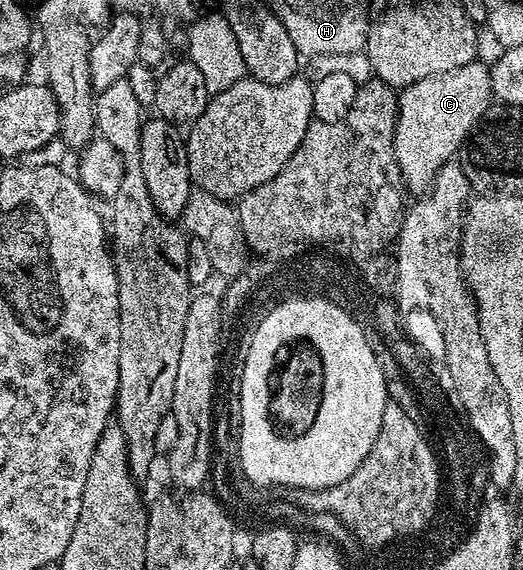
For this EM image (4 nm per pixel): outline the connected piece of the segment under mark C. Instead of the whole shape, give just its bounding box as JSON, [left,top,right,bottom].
[393,59,494,195]

